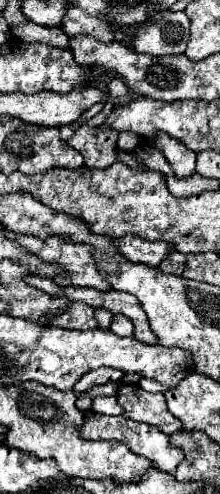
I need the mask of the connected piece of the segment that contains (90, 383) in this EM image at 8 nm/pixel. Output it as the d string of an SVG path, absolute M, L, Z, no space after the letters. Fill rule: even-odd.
M100 367L100 369L88 371L80 381L76 381L76 385L72 389L74 389L74 393L82 395L90 387L94 387L94 385L104 385L104 383L110 383L110 381L120 381L122 375L124 375L122 371L116 371L116 369L110 369L110 367Z

